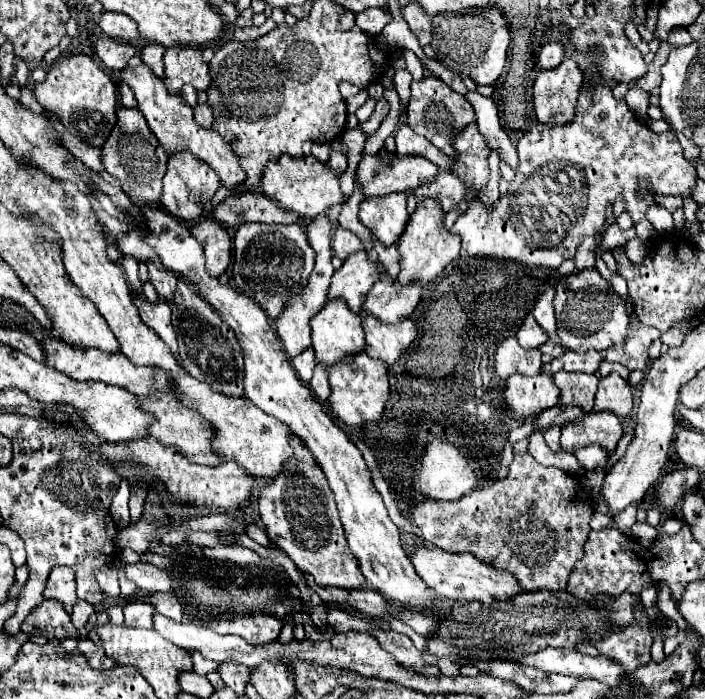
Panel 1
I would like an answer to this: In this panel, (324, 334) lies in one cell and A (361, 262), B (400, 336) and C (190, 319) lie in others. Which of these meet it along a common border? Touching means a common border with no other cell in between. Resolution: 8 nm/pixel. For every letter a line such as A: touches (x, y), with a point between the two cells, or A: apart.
A: touches (346, 304)
B: touches (363, 331)
C: apart

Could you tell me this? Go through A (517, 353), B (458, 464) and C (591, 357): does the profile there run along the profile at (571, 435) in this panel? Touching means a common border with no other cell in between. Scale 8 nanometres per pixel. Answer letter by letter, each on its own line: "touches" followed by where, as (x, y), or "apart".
A: apart
B: apart
C: apart

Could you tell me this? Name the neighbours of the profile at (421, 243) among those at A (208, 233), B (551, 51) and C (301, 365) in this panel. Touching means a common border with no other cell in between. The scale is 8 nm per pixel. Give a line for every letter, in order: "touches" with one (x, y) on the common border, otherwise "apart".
A: apart
B: apart
C: apart

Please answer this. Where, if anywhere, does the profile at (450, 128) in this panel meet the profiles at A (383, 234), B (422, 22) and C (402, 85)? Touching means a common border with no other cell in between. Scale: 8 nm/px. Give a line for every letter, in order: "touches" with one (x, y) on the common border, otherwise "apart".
A: apart
B: apart
C: touches (410, 94)

